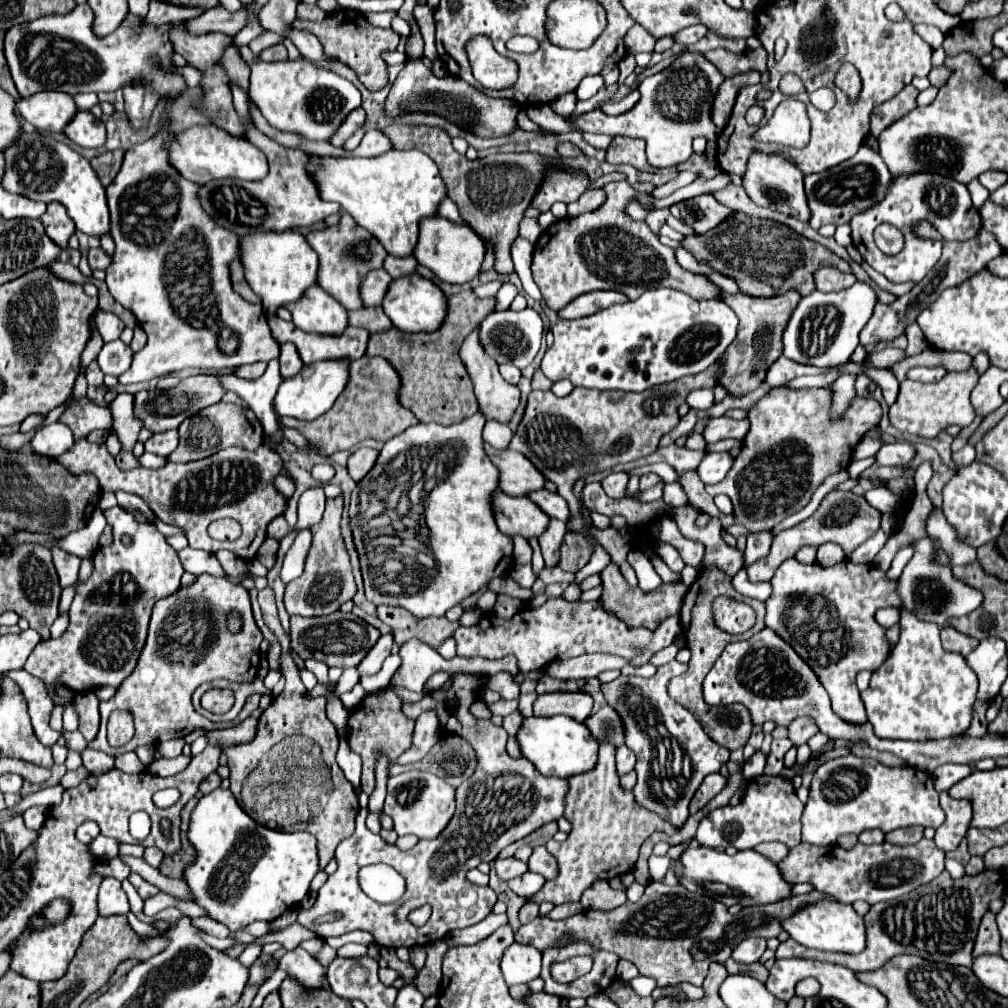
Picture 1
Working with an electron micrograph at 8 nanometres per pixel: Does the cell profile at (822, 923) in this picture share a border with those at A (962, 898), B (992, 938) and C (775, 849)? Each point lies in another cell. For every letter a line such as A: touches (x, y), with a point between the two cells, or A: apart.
A: touches (835, 951)
B: apart
C: apart

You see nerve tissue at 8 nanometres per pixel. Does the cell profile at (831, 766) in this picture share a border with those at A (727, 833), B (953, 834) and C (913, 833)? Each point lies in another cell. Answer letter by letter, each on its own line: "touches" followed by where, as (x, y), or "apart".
A: touches (800, 822)
B: touches (941, 809)
C: touches (904, 827)

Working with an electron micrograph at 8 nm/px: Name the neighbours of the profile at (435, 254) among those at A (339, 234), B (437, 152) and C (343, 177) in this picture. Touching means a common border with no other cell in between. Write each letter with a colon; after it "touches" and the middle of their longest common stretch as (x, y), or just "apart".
A: apart
B: touches (476, 231)
C: touches (419, 230)

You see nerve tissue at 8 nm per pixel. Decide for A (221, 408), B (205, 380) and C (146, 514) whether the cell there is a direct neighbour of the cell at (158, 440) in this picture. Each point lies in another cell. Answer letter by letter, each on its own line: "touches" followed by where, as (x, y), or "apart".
A: touches (177, 444)
B: touches (165, 430)
C: apart

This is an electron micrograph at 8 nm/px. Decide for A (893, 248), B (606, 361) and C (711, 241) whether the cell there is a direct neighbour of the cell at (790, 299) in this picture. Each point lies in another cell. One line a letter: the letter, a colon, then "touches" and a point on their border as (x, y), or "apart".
A: apart
B: touches (736, 327)
C: touches (771, 297)

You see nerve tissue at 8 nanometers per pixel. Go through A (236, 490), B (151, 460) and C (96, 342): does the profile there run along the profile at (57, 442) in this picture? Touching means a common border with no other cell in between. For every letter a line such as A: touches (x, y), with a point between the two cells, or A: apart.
A: touches (66, 451)
B: apart
C: apart

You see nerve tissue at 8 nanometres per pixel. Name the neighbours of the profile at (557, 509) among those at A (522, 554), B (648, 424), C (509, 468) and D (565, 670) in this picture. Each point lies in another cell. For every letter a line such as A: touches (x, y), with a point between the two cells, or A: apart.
A: apart
B: touches (570, 517)
C: touches (535, 490)
D: apart

